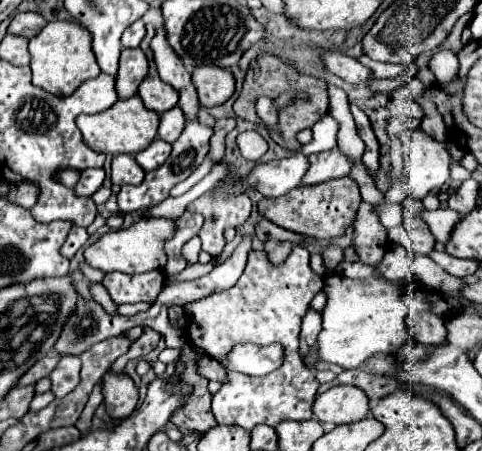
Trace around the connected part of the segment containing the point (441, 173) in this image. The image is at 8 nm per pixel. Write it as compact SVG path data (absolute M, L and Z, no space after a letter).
M421 129L417 131L405 131L401 135L403 141L403 161L405 161L405 175L403 181L397 181L397 185L391 185L391 189L385 193L385 203L401 203L401 197L407 193L413 193L415 197L423 199L433 189L439 189L443 183L449 181L449 163L451 155L447 151L447 143L433 141L429 135L425 135Z

